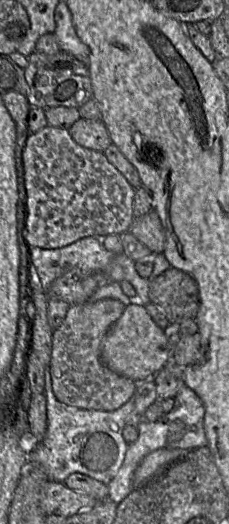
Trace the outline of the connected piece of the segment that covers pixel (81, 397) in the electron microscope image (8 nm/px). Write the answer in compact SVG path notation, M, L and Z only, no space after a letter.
M103 299L72 305L63 322L53 331L50 376L56 398L79 409L113 411L123 406L135 392L135 382L108 369L100 360L101 344L109 329L122 315L125 305L115 299Z

